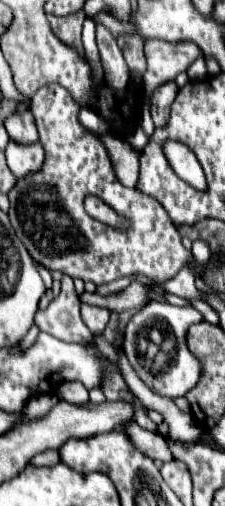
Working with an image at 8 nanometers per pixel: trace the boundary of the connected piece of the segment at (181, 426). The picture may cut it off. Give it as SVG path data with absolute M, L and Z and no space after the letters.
M116 344L118 348L118 366L120 366L120 372L124 376L124 382L128 384L130 392L150 410L156 410L164 416L164 422L168 422L170 426L170 432L168 432L168 438L172 442L194 442L200 438L202 434L202 428L200 424L196 424L196 418L192 414L186 414L182 412L172 400L164 398L164 396L158 396L154 394L138 376L136 372L132 372L132 366L128 364L128 358L124 356L124 348L122 344Z

